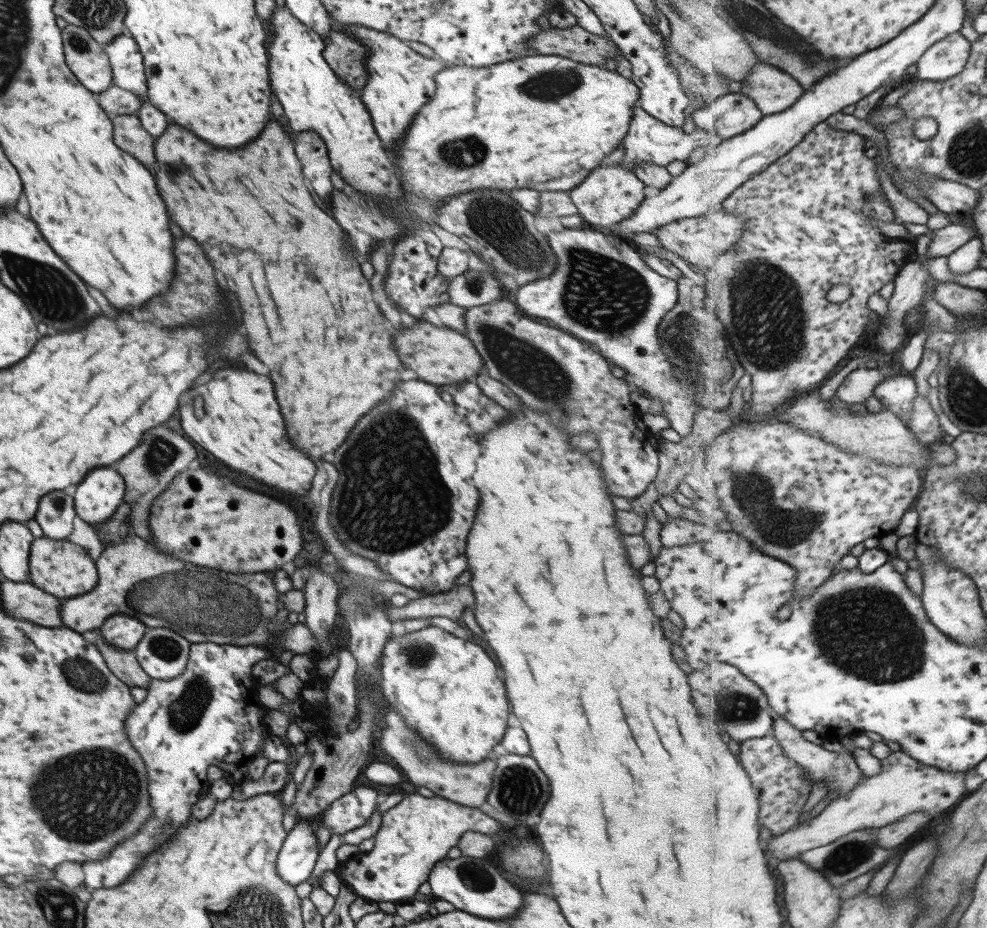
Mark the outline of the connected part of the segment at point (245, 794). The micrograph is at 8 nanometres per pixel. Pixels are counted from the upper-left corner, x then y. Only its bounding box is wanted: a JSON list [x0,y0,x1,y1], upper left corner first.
[229,762,289,800]

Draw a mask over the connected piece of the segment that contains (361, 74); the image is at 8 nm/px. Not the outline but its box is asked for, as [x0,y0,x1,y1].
[322,29,368,92]

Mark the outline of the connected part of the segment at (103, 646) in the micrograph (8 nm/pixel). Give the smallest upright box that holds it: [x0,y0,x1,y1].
[94,629,151,690]

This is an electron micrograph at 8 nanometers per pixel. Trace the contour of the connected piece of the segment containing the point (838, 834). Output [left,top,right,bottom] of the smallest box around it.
[767,750,969,861]

